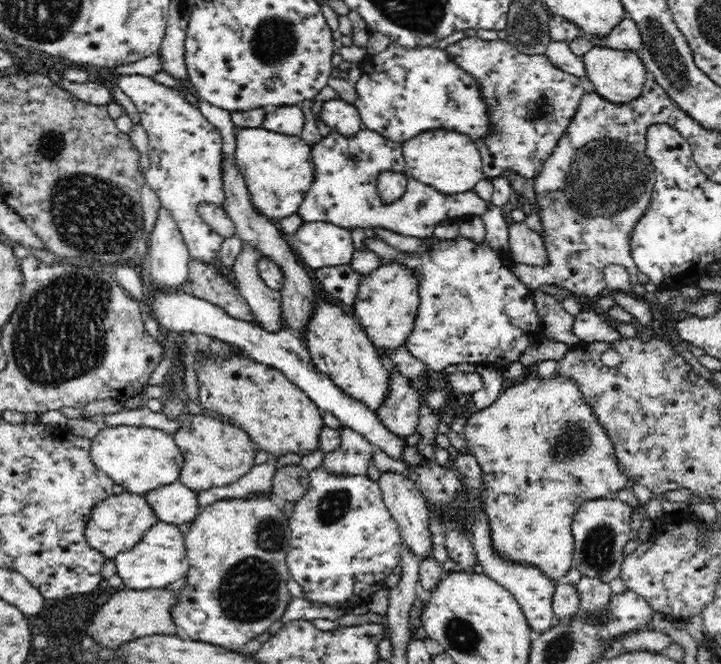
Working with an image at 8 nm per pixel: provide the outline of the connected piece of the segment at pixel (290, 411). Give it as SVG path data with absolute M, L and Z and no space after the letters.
M217 338L208 344L214 358L201 360L204 366L197 374L199 404L246 431L258 450L276 458L288 452L306 456L318 449L325 421L317 403L282 371L251 358L234 357L227 344Z

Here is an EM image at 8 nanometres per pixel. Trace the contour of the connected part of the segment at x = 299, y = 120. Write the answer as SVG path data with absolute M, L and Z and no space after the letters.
M300 106L267 108L262 126L280 134L301 137L306 120Z

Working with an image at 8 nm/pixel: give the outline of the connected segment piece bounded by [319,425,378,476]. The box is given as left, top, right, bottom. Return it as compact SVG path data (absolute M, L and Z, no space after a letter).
M344 425L338 428L340 446L331 453L325 453L319 468L334 476L366 475L372 452L376 446L370 444L361 434Z

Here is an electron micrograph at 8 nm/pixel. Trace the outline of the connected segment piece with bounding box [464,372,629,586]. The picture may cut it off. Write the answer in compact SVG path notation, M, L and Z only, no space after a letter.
M533 372L519 384L506 388L498 398L486 408L472 413L466 421L464 433L468 436L468 445L471 454L476 457L480 468L482 469L482 484L485 497L485 513L489 518L489 527L493 535L494 547L501 552L506 559L512 559L513 562L522 562L537 567L538 570L545 572L558 584L562 578L571 570L573 564L573 556L575 550L575 540L572 534L571 524L573 516L576 514L578 507L584 501L601 499L606 497L615 497L619 490L624 490L628 484L629 478L623 473L618 464L618 457L614 454L611 446L610 437L602 430L602 425L598 425L598 421L594 418L594 413L587 404L583 402L582 396L579 394L574 381L565 380L565 378L543 378L534 375Z

